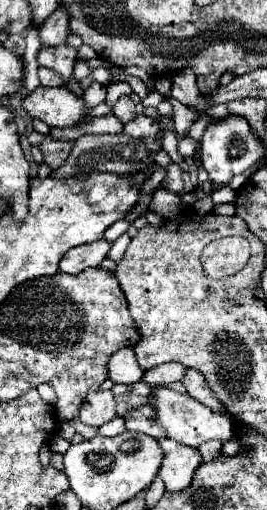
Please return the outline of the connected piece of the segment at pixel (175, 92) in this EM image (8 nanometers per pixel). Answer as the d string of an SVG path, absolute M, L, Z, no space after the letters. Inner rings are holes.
M187 67L187 69L181 69L173 75L173 87L171 87L171 97L175 97L179 103L183 103L185 107L197 111L197 113L207 113L211 107L209 107L209 101L201 99L201 93L199 93L199 87L197 87L197 81L195 81L195 75L193 71Z

